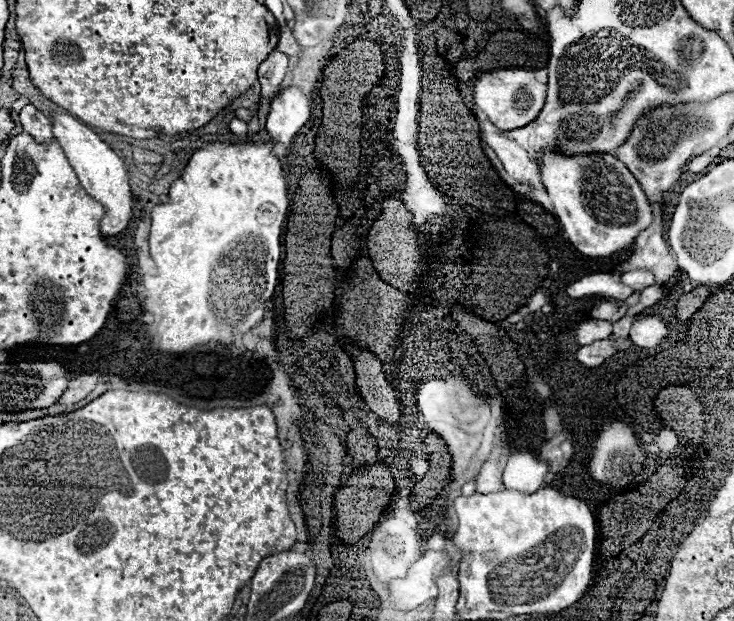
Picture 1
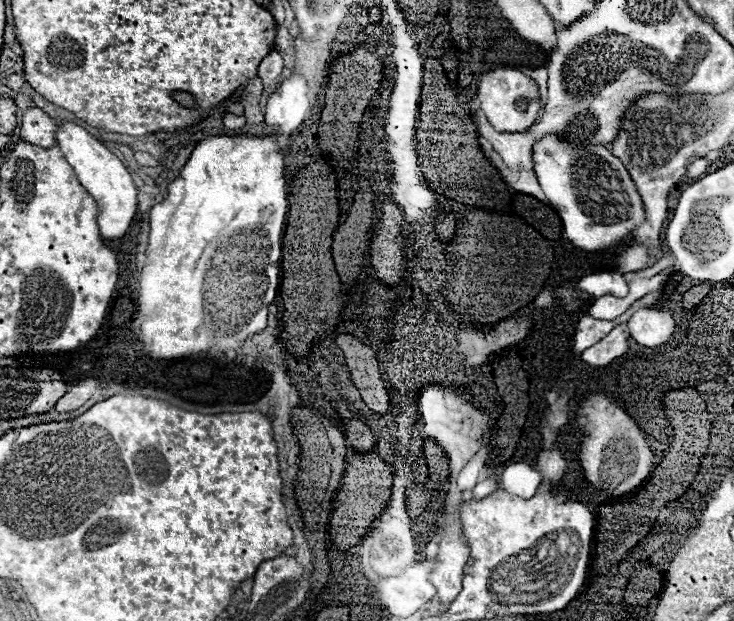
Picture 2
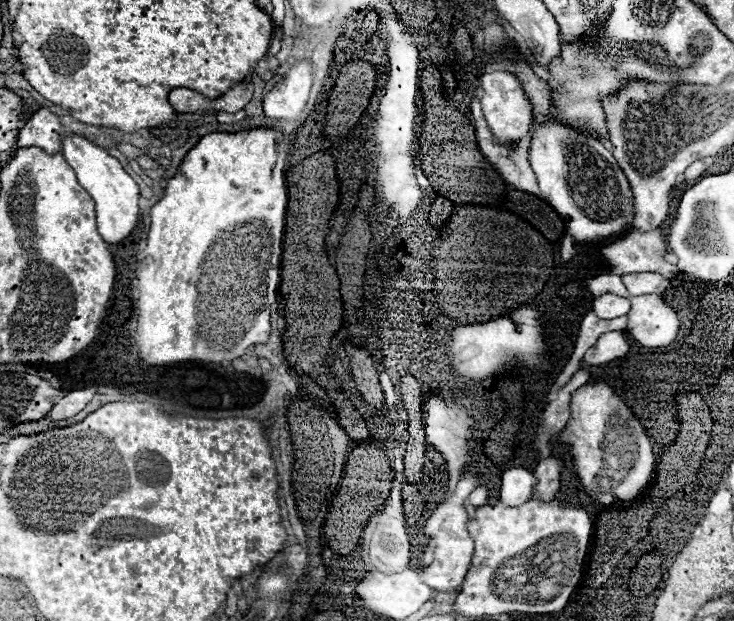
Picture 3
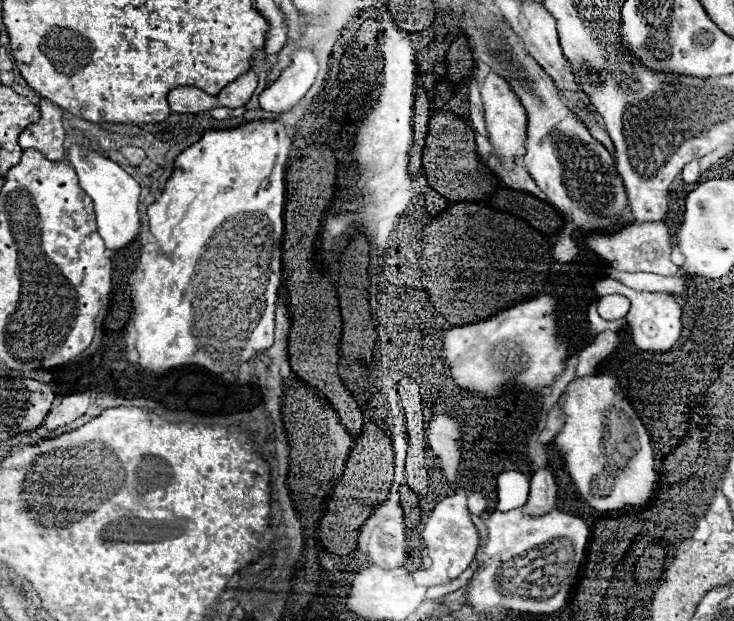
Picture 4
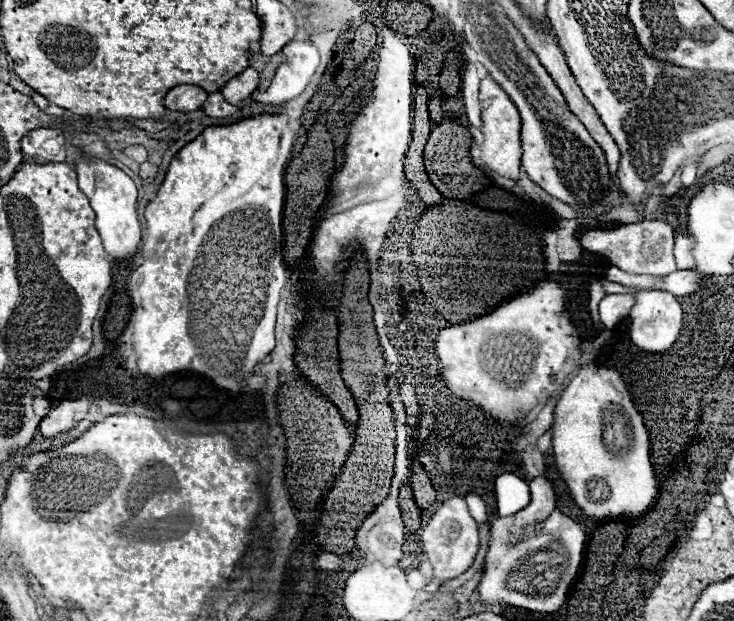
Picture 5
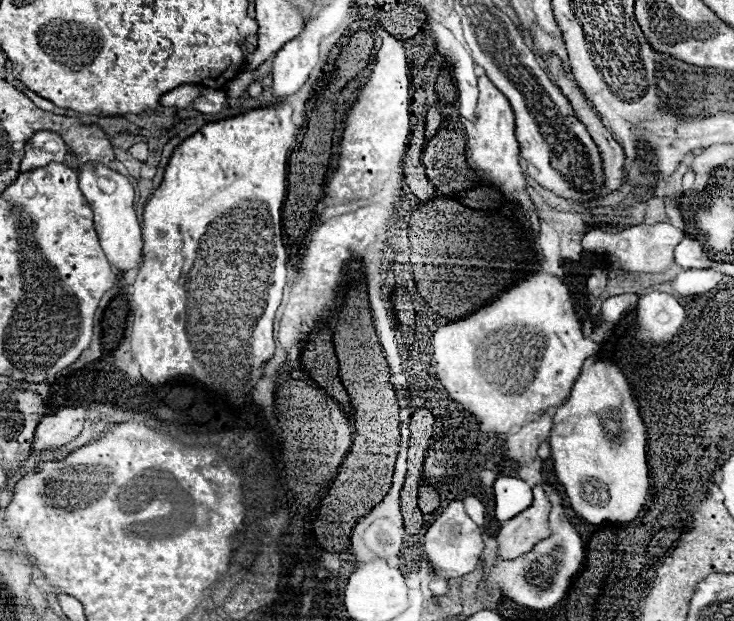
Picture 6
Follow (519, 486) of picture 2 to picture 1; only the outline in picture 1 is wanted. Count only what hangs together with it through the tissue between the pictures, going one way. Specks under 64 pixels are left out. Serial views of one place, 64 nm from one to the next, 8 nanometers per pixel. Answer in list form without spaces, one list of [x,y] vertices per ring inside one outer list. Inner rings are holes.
[[[514,450],[504,468],[504,484],[508,490],[534,494],[536,490],[544,488],[548,470],[550,468],[546,466],[546,462],[538,460],[532,452]]]

